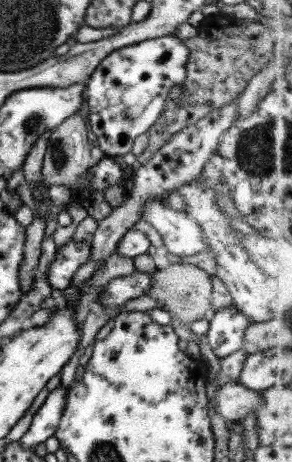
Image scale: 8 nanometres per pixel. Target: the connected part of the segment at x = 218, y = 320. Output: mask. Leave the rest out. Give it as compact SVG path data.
M233 304L215 310L208 321L206 344L219 359L242 348L243 335L252 324Z

